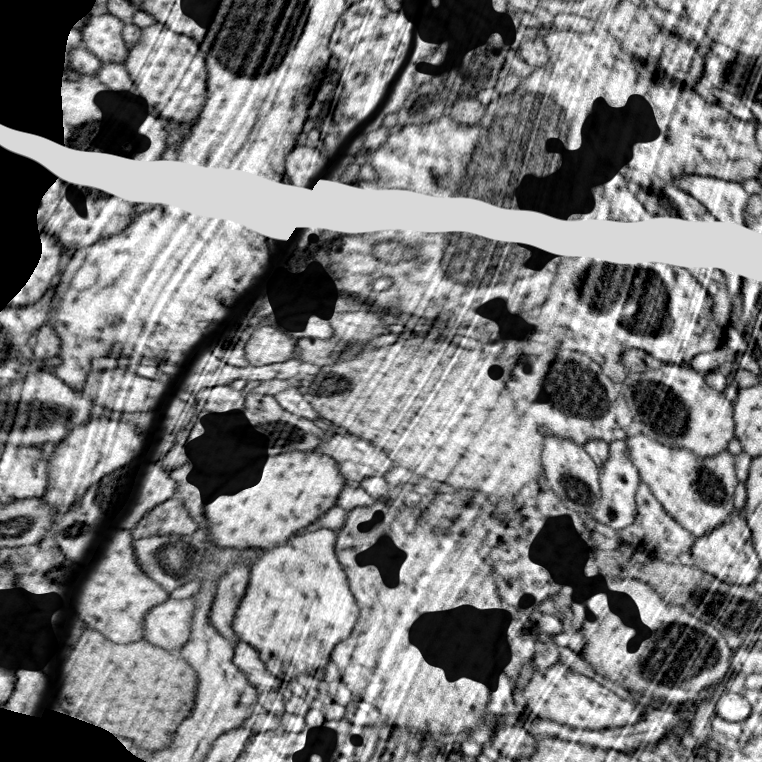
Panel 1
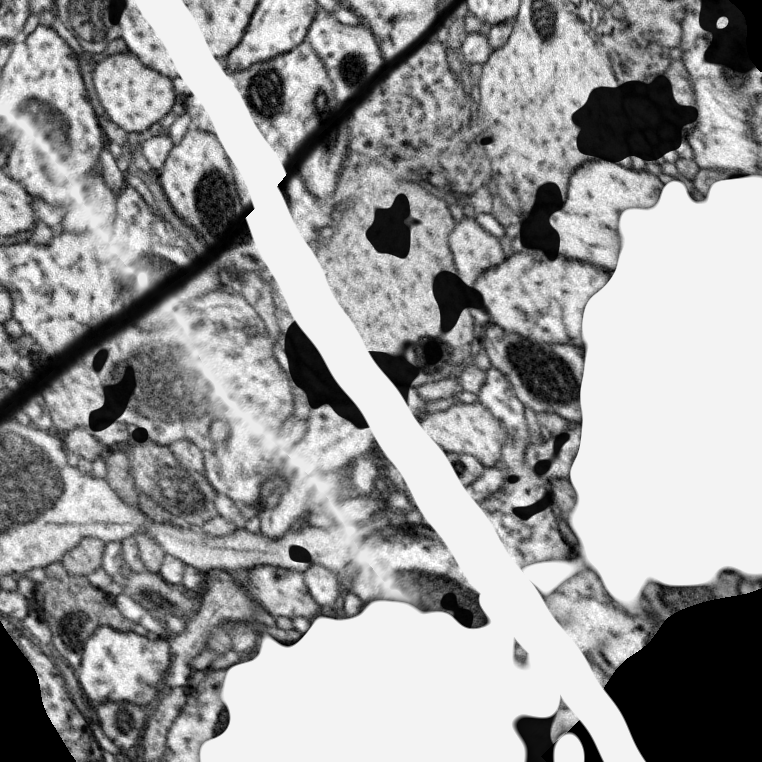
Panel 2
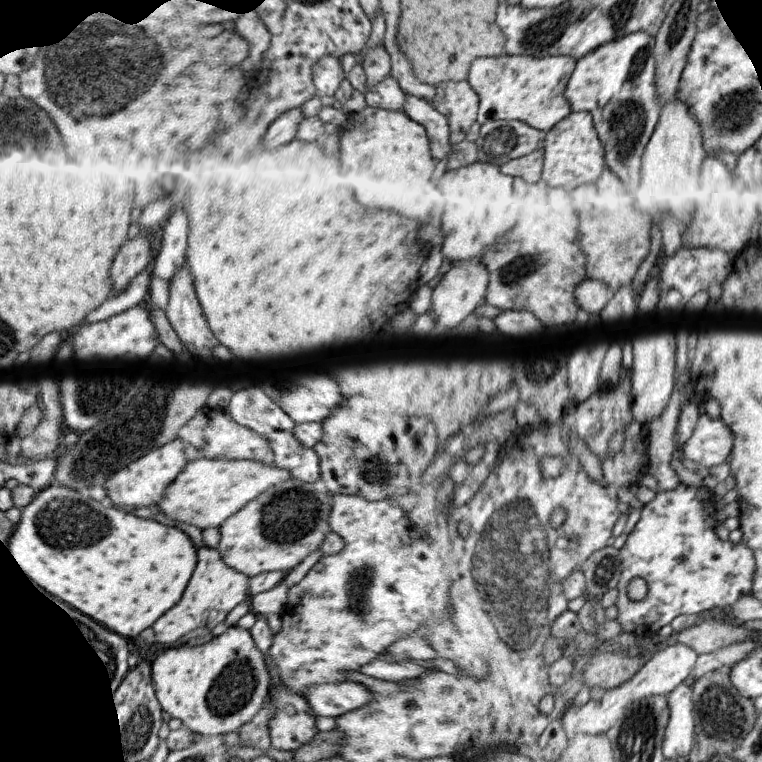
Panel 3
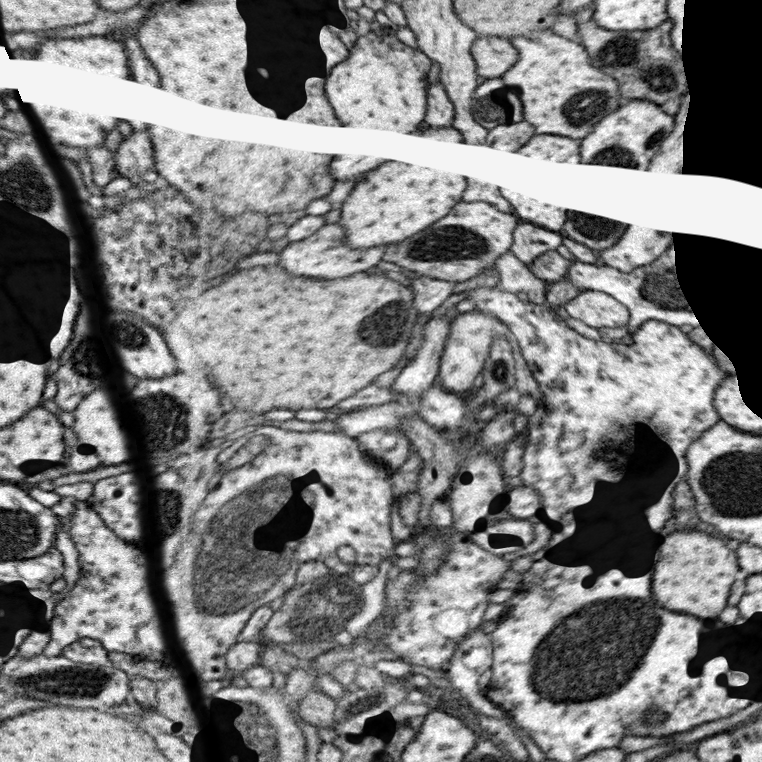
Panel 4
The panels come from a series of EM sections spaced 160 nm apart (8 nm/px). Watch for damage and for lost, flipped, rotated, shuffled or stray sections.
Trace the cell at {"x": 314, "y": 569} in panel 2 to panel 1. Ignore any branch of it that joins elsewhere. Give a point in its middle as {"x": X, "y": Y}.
{"x": 305, "y": 169}

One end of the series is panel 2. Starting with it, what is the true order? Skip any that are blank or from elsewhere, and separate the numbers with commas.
2, 4, 1, 3

